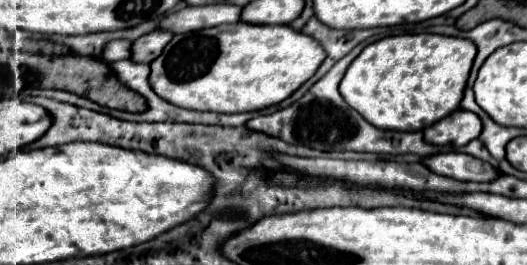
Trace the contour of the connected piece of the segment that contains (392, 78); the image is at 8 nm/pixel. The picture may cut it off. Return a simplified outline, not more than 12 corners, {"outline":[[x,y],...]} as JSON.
{"outline":[[468,39],[374,41],[340,81],[380,129],[424,131],[460,107]]}

